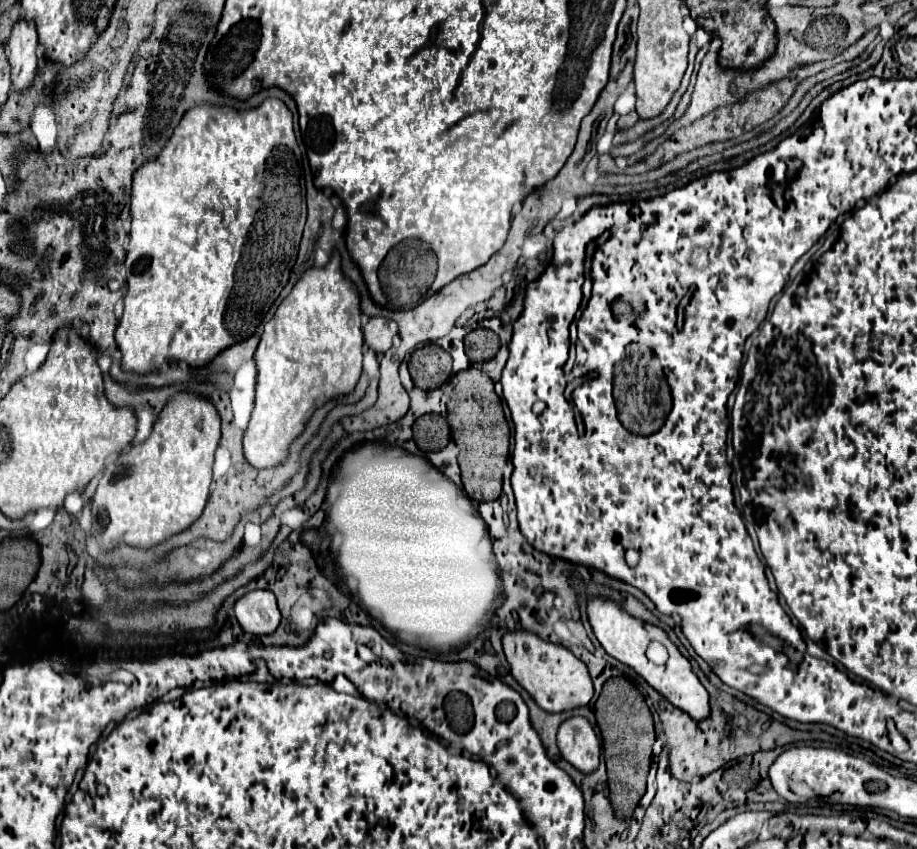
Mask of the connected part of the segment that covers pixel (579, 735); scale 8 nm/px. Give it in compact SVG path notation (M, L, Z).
M571 716L567 718L557 732L557 744L561 750L561 756L573 764L581 772L593 772L599 766L601 756L601 742L583 716Z

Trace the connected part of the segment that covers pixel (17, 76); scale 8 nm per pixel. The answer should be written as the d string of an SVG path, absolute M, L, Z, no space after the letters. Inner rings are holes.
M19 18L11 30L11 38L7 42L7 54L11 64L11 80L15 90L25 90L33 80L37 70L37 36L35 24L27 24L27 20Z

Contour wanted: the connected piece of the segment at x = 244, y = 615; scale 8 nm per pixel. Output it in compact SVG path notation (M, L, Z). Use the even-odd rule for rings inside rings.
M271 590L247 592L235 602L233 610L241 628L251 634L271 634L281 620L277 598Z

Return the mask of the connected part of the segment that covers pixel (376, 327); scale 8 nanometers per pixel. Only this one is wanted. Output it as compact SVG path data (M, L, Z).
M373 316L369 318L369 322L363 326L363 334L365 334L365 342L371 350L375 352L385 352L391 348L393 338L397 334L397 324L391 318L383 318L383 316Z

